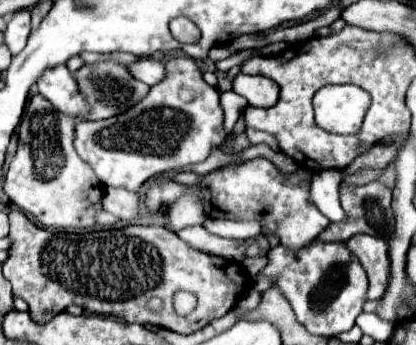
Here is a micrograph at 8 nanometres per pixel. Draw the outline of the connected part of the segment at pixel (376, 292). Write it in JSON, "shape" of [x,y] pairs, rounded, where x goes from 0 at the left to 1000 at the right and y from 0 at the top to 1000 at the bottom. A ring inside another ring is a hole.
{"shape":[[[858,675],[853,687],[829,699],[834,722],[853,733],[853,745],[868,757],[868,768],[887,803],[887,843],[882,867],[916,867],[930,814],[935,814],[935,739],[930,739],[930,704],[921,704],[916,687],[897,687],[882,675]]]}

